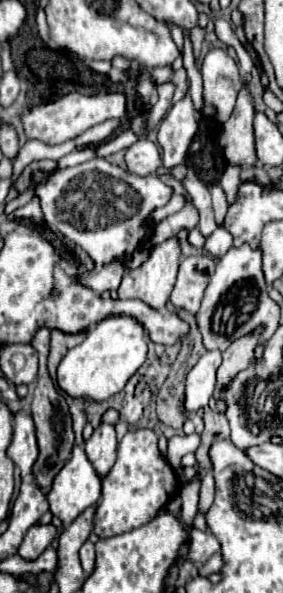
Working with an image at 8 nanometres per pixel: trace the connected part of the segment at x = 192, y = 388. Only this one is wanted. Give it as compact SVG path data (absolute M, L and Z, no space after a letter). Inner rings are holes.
M207 351L197 365L187 375L187 387L185 387L185 409L197 411L209 403L209 399L215 393L215 371L221 365L221 353L219 351Z

